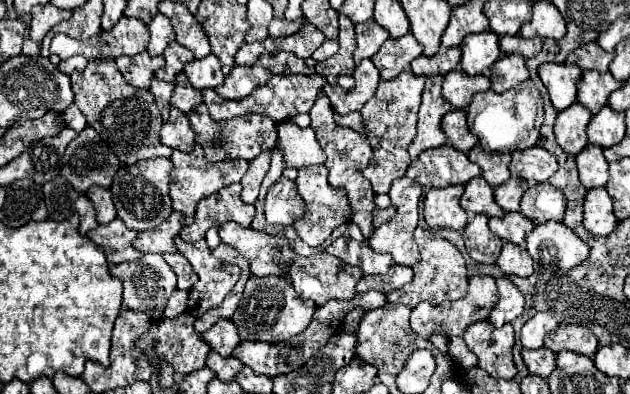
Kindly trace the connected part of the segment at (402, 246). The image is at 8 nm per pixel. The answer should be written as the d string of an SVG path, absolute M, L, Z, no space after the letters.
M400 177L396 183L392 183L390 187L390 199L392 199L392 205L396 207L396 215L388 221L388 223L382 223L374 235L370 237L370 247L376 251L376 253L390 253L394 257L394 263L398 265L408 265L408 267L414 267L414 263L420 259L420 253L418 253L418 247L414 243L414 229L418 225L418 203L420 203L420 197L422 197L422 187L410 179L410 177Z

